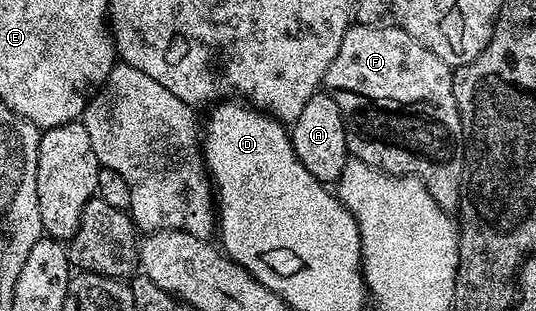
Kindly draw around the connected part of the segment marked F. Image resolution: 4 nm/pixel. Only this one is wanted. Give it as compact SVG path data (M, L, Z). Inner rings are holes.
M351 23L350 28L344 34L344 42L340 42L340 50L336 50L336 58L332 58L332 66L322 79L322 88L337 102L342 111L342 117L346 119L346 150L353 159L364 162L373 168L379 168L381 172L389 176L414 176L425 186L428 194L436 198L436 202L446 212L453 213L458 206L460 198L460 186L462 185L462 157L464 155L464 137L462 135L462 119L456 106L454 97L454 73L450 65L445 64L432 50L428 50L416 38L409 36L404 29L397 26L382 28L372 24Z

